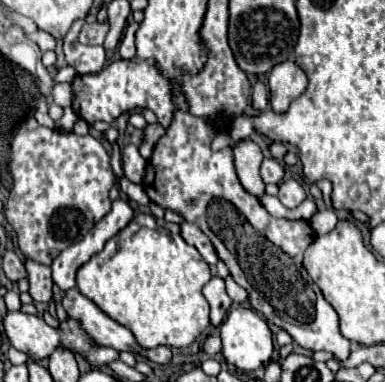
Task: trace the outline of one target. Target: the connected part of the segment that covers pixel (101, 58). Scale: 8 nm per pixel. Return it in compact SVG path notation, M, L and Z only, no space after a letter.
M74 21L70 31L64 37L64 55L66 63L72 65L80 75L84 73L98 73L106 63L106 51L104 47L90 47L78 43L80 23Z

